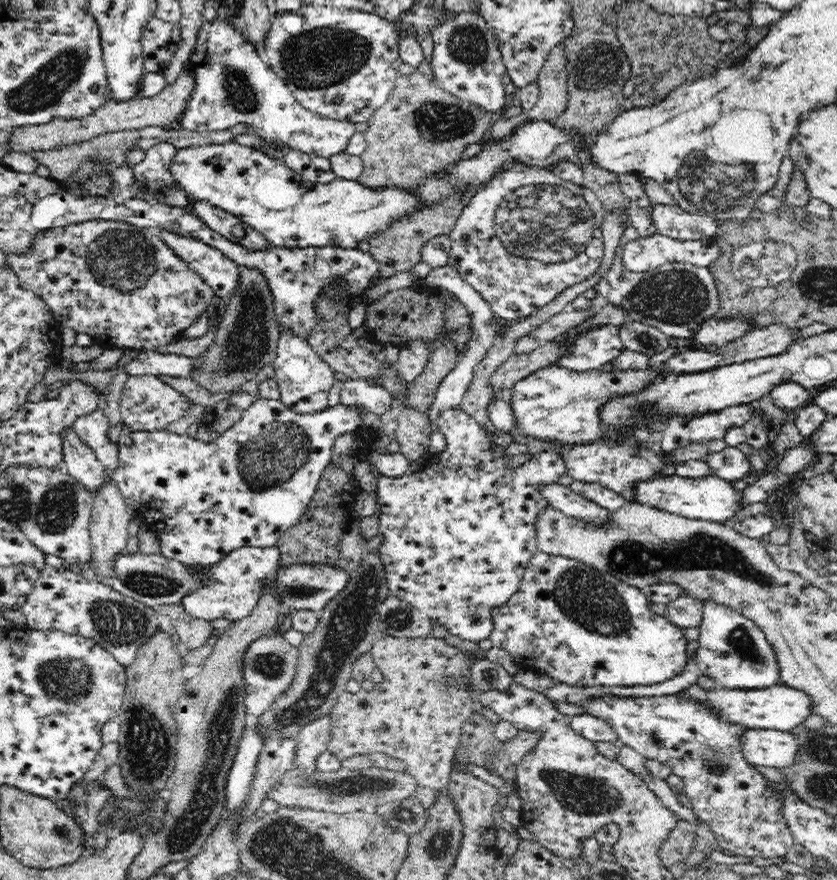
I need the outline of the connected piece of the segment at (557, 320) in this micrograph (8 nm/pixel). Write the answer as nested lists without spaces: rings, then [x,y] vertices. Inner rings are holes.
[[[596,304],[596,308],[591,312],[574,312],[566,310],[560,314],[556,314],[546,323],[543,323],[540,327],[530,332],[529,335],[532,336],[532,338],[536,338],[536,340],[540,340],[542,343],[556,339],[564,334],[564,332],[579,326],[585,319],[594,315],[598,306],[599,305]]]

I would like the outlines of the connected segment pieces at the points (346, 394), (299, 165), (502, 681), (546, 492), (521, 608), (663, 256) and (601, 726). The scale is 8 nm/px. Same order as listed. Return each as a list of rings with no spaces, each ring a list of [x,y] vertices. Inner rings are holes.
[[[347,379],[340,390],[339,403],[342,406],[361,406],[378,416],[393,407],[393,398],[382,387],[370,381]]]
[[[288,151],[284,155],[285,163],[304,181],[316,184],[330,184],[338,179],[330,159],[318,155],[307,155],[298,151]]]
[[[480,660],[472,668],[472,679],[476,692],[494,692],[495,690],[505,691],[513,682],[513,676],[502,667],[502,665]]]
[[[558,482],[536,484],[536,491],[546,500],[546,504],[557,508],[568,516],[575,516],[590,522],[602,522],[609,510],[576,494],[570,486]]]
[[[542,550],[532,554],[518,592],[490,611],[493,646],[506,649],[522,670],[542,668],[552,679],[570,685],[629,686],[657,684],[673,678],[685,666],[687,638],[682,629],[650,611],[641,589],[625,585],[613,573]]]
[[[658,232],[628,242],[622,254],[621,263],[630,272],[644,272],[672,261],[706,267],[719,256],[711,240],[675,240]]]
[[[589,713],[569,717],[569,724],[581,736],[594,743],[620,744],[620,738],[614,727],[600,717]]]

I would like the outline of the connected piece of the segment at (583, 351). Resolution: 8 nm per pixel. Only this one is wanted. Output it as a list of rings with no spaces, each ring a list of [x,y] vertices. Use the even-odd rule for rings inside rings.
[[[608,325],[588,331],[575,340],[575,351],[558,363],[576,370],[603,367],[627,349],[621,339],[621,330],[622,326]]]

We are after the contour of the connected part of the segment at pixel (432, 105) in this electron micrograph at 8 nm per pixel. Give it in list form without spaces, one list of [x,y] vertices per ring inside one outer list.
[[[414,71],[408,75],[399,74],[392,86],[388,100],[376,108],[367,120],[368,126],[362,133],[367,147],[361,154],[363,174],[358,178],[368,187],[414,187],[421,178],[444,171],[454,160],[460,157],[462,150],[471,142],[480,142],[486,131],[490,130],[495,118],[482,113],[478,107],[456,99],[448,91],[434,84],[422,73]]]

